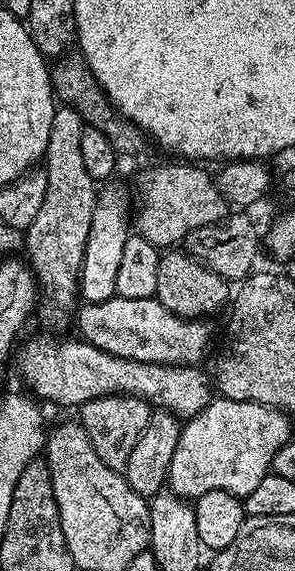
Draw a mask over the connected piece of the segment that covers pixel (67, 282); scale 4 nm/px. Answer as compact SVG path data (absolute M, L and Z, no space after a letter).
M59 106L52 117L52 133L48 133L48 149L44 160L44 170L48 177L48 193L44 193L44 205L40 209L36 221L24 233L25 262L35 279L38 280L38 294L40 296L40 315L47 323L47 328L58 329L72 319L72 312L80 299L78 289L78 276L83 274L86 266L86 242L88 241L88 229L92 229L92 213L98 204L99 188L92 177L88 177L88 169L84 165L80 153L80 133L84 124L80 113L71 107Z

